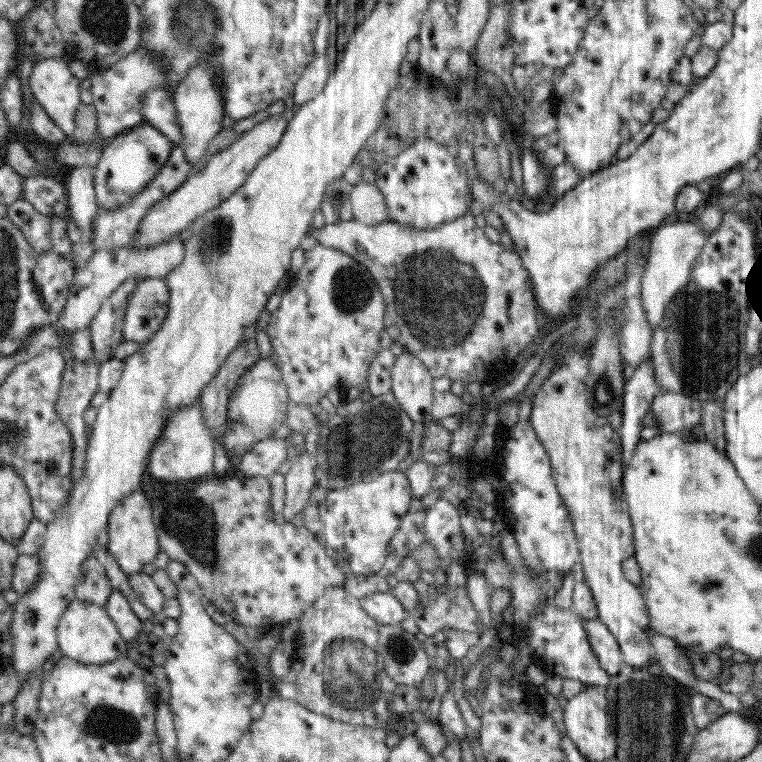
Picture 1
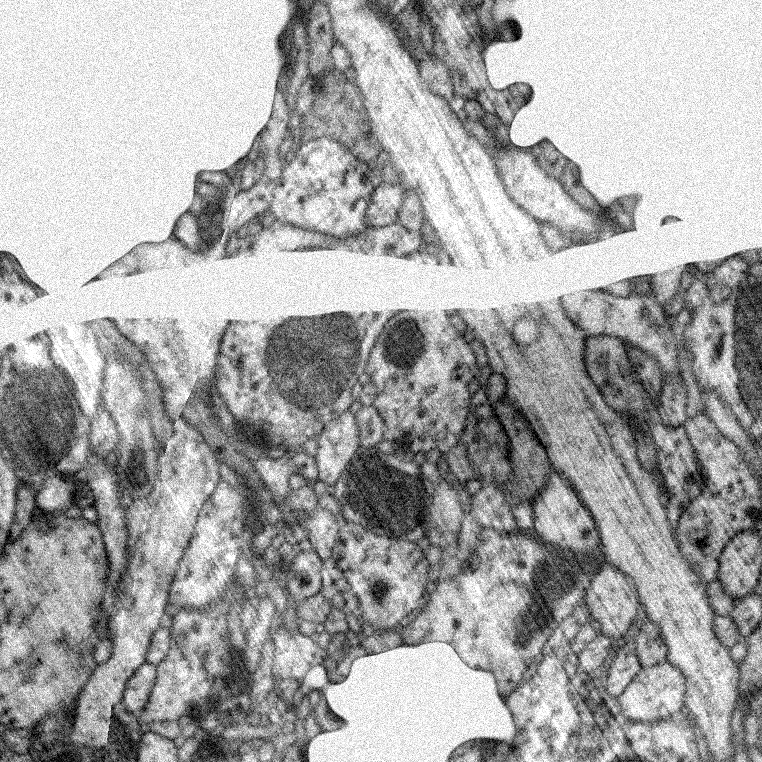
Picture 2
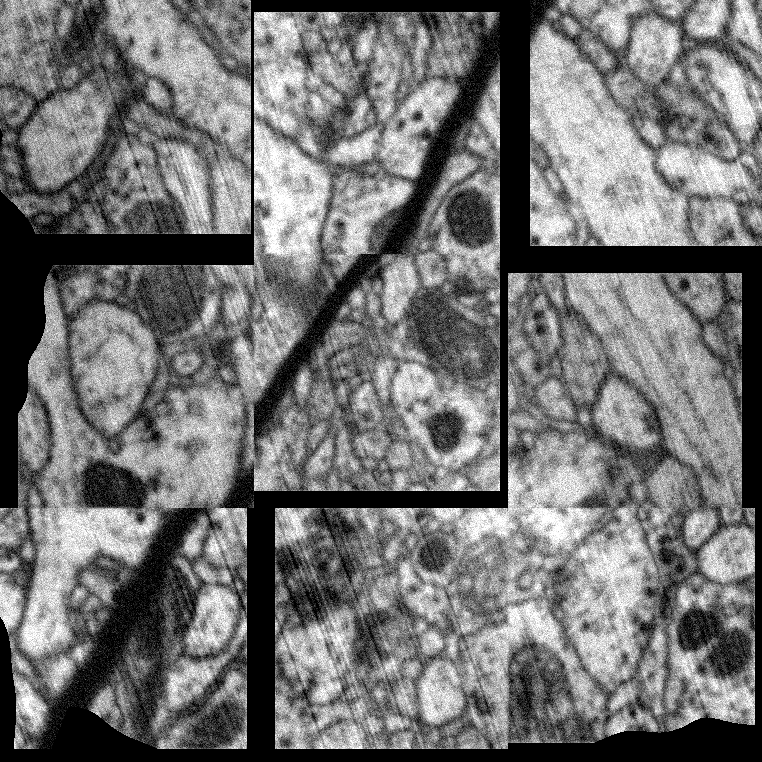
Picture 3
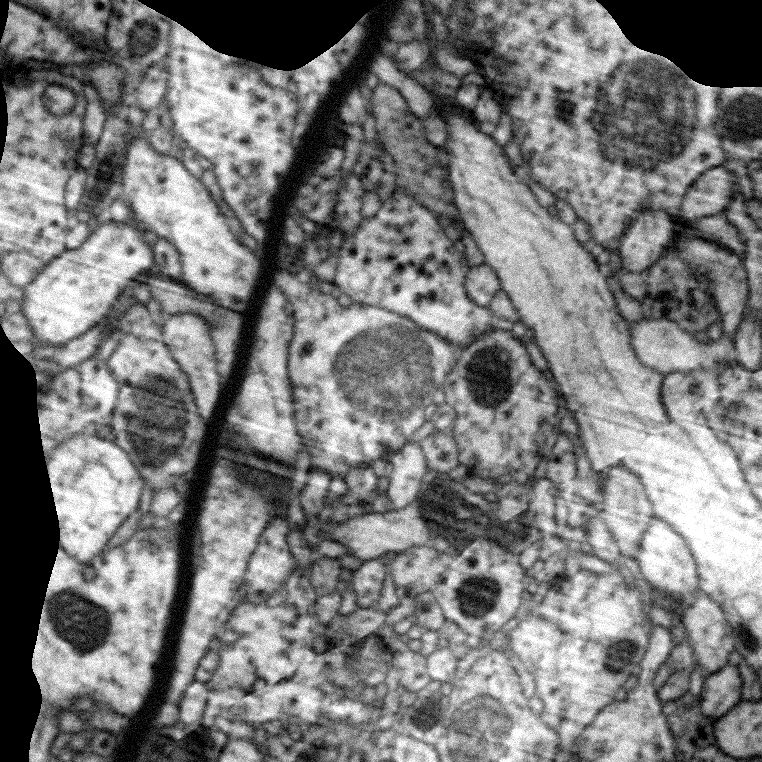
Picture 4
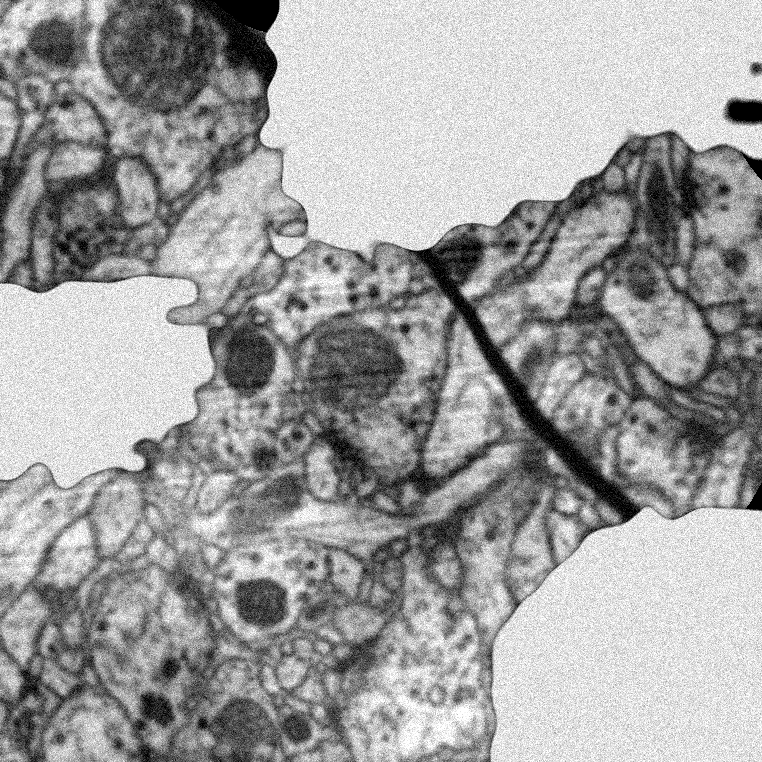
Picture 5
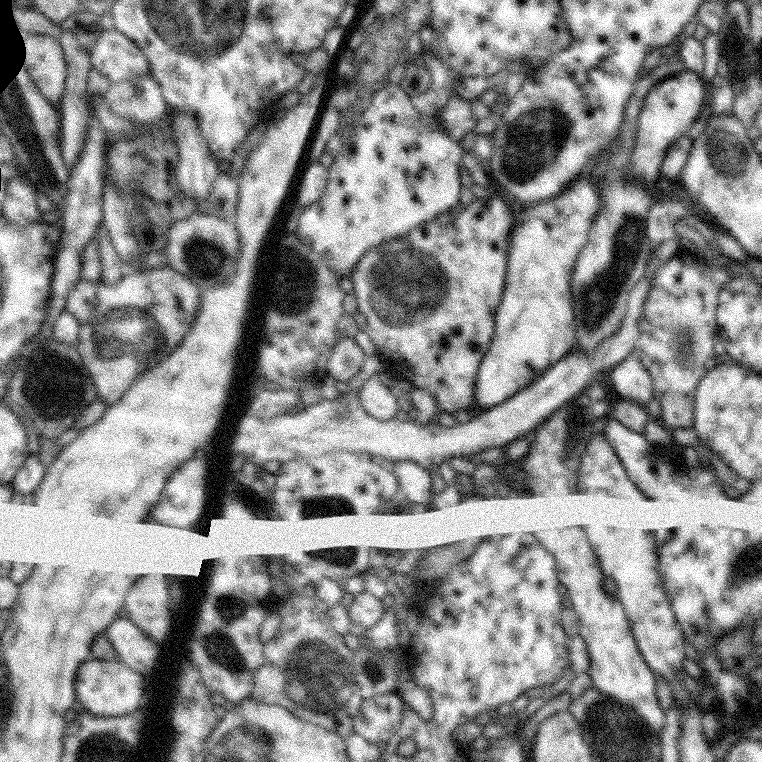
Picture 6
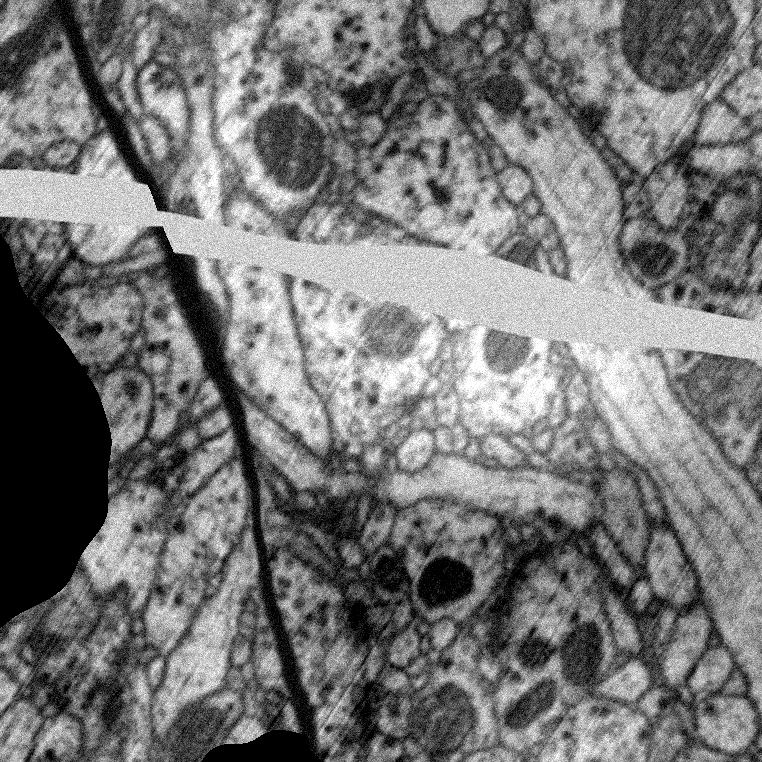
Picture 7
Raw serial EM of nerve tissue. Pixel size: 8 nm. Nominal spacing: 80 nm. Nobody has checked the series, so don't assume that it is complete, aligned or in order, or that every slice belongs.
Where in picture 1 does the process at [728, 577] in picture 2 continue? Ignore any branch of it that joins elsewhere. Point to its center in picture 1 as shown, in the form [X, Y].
[8, 505]

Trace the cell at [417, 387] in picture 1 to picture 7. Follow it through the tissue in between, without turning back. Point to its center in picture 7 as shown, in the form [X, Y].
[416, 451]

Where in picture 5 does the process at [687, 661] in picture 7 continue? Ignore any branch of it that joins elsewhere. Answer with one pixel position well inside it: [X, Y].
[18, 629]

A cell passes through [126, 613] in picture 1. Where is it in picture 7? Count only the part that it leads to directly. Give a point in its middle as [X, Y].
[707, 678]

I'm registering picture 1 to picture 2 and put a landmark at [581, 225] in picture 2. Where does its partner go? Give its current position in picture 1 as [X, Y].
[163, 214]

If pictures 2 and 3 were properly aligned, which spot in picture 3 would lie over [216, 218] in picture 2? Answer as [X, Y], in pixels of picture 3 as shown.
[330, 119]

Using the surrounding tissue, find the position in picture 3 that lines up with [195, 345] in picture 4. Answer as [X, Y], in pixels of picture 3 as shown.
[190, 177]

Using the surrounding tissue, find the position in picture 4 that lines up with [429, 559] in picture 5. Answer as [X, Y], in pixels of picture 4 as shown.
[290, 555]

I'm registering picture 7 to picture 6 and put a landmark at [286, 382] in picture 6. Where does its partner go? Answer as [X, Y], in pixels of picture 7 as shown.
[495, 433]

